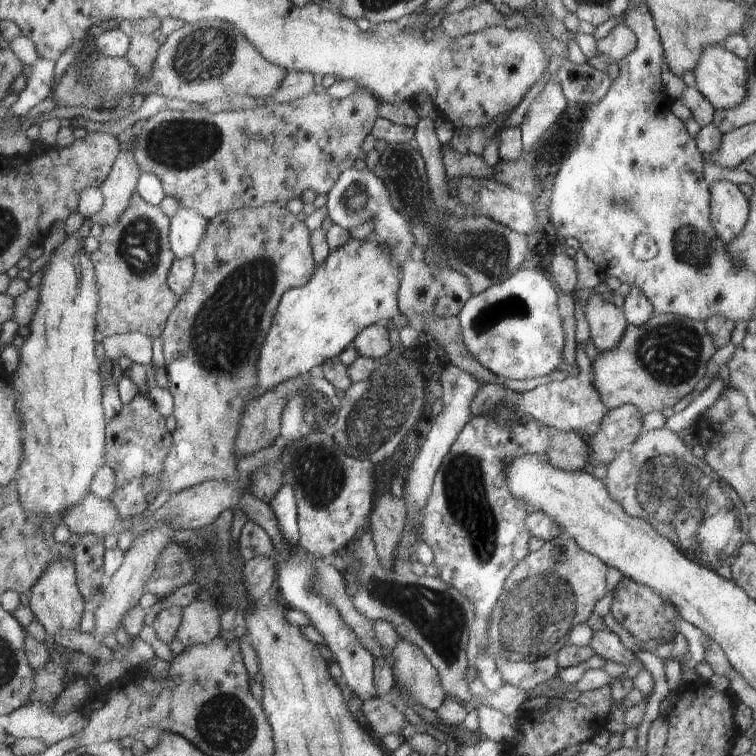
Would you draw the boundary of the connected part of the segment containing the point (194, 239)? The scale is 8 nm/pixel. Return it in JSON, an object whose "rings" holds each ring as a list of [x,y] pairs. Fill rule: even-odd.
{"rings":[[[182,206],[170,220],[169,240],[175,258],[192,257],[203,240],[210,220],[204,214]]]}

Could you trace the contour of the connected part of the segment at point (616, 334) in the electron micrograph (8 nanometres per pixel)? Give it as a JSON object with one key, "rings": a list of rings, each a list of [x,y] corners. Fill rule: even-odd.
{"rings":[[[592,291],[583,307],[592,342],[600,354],[610,351],[620,344],[627,328],[624,313],[609,303],[596,291]]]}

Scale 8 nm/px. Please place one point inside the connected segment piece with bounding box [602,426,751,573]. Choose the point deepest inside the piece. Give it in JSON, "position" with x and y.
{"position":[659,479]}

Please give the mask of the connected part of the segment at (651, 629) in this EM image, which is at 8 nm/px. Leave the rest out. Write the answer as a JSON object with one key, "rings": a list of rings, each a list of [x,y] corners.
{"rings":[[[623,577],[617,584],[610,610],[612,616],[640,643],[656,638],[665,638],[664,642],[672,642],[676,635],[673,628],[679,619],[678,609],[673,604],[664,602],[662,596],[651,588],[638,584],[631,578]]]}

